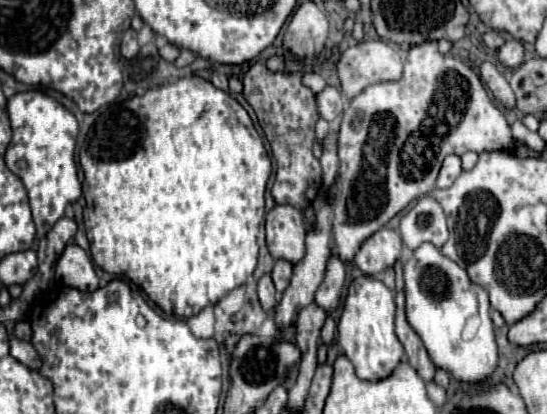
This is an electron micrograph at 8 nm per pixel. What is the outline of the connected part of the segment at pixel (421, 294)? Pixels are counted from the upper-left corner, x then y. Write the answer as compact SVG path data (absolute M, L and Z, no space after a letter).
M426 242L404 264L404 282L406 318L416 334L420 334L434 366L466 384L478 384L490 378L498 366L494 324L480 314L478 294L466 270Z

